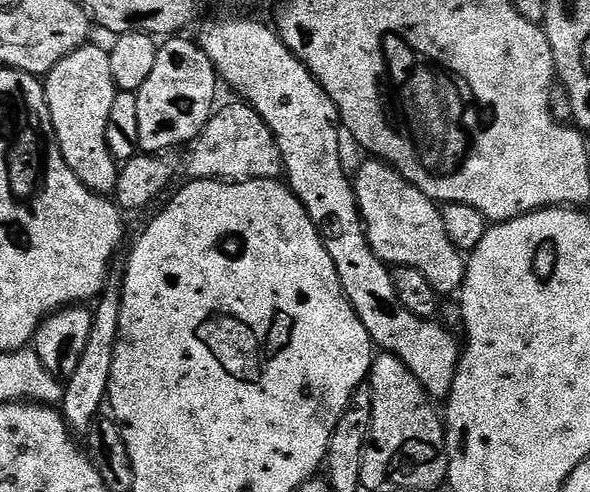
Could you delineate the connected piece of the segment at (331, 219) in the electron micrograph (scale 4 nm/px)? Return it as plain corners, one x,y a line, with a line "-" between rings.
228,16
225,20
214,21
213,24
202,24
199,25
201,28
198,37
201,50
216,67
217,77
223,83
225,80
240,95
237,97
241,101
253,106
272,132
283,160
286,183
314,222
326,246
326,254
334,258
344,297
358,314
362,326
366,326
373,345
399,358
408,367
410,374
418,378
429,397
447,397
456,377
456,368
460,364
461,345
456,345
455,338
442,325
432,320
418,319
405,310
402,302
398,302
389,265
372,252
368,235
364,232
364,221
360,218
360,208
356,205
353,181
344,173
344,160
340,157
340,111
334,106
330,94
326,94
324,87
313,78
307,66
281,42
275,27
268,25
267,28
264,24
255,24
248,16

